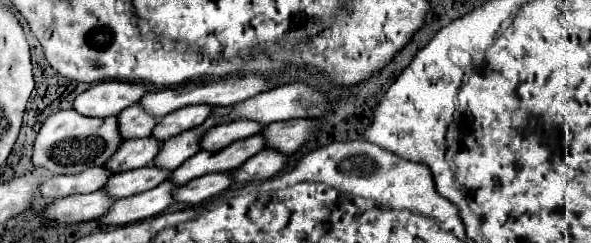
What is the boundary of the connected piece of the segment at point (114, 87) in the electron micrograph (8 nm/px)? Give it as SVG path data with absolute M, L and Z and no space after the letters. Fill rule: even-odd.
M99 82L79 94L73 102L75 110L85 116L105 118L117 116L121 110L137 104L141 96L147 94L145 84L129 84L129 82Z

